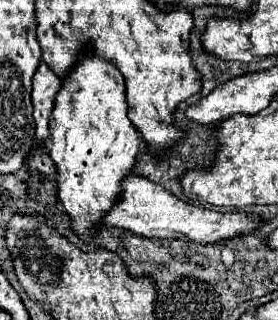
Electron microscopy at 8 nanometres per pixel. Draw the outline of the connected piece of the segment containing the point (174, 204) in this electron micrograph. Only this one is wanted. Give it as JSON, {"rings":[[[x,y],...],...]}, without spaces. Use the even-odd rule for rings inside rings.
{"rings":[[[127,175],[123,179],[121,197],[117,199],[115,207],[105,213],[103,225],[123,227],[143,237],[161,237],[161,239],[177,237],[197,243],[215,243],[227,237],[235,237],[237,233],[251,233],[257,227],[257,219],[259,219],[257,215],[247,215],[243,211],[215,211],[215,209],[195,207],[145,177]]]}

